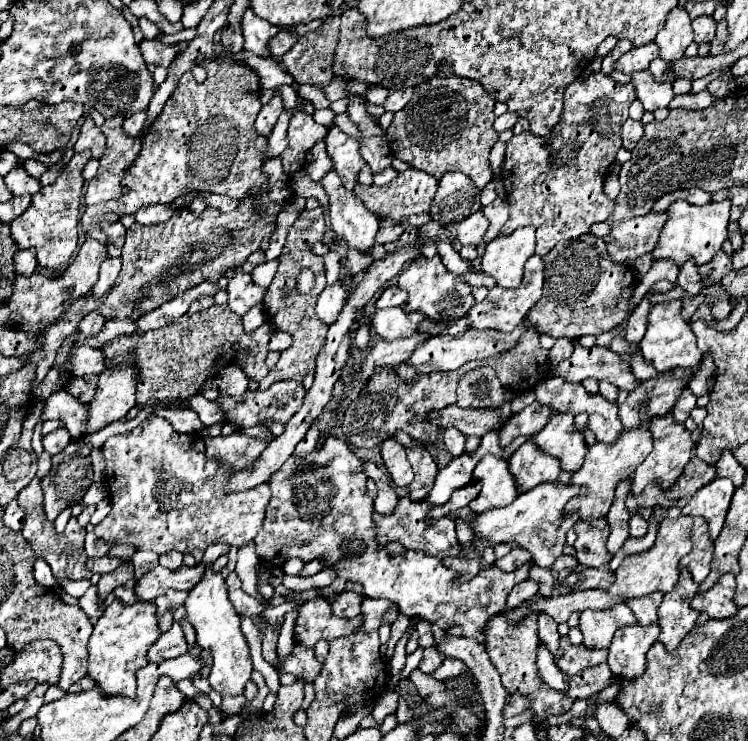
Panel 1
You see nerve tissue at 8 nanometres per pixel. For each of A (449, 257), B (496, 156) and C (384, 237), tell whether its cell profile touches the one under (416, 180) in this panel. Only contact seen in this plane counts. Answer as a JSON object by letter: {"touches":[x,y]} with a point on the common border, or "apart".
{"A":"apart","B":"apart","C":{"touches":[389,219]}}

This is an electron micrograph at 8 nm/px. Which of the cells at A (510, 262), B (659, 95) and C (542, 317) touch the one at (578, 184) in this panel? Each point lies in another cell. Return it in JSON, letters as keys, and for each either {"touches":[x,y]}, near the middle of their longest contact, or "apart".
{"A":{"touches":[522,227]},"B":{"touches":[633,89]},"C":{"touches":[563,240]}}

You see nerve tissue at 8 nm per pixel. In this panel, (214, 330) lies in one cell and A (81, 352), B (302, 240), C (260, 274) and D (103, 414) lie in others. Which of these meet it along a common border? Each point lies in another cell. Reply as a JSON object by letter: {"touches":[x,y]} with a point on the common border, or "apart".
{"A":{"touches":[103,358]},"B":{"touches":[271,324]},"C":"apart","D":{"touches":[135,375]}}

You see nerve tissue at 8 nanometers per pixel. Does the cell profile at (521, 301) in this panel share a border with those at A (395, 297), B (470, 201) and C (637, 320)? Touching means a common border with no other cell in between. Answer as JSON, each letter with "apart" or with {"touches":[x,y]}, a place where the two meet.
{"A":"apart","B":"apart","C":"apart"}

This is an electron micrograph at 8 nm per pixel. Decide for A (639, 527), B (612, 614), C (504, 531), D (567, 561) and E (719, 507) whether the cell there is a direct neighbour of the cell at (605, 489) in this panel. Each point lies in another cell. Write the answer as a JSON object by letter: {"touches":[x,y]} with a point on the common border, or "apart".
{"A":"apart","B":"apart","C":{"touches":[577,497]},"D":"apart","E":"apart"}

